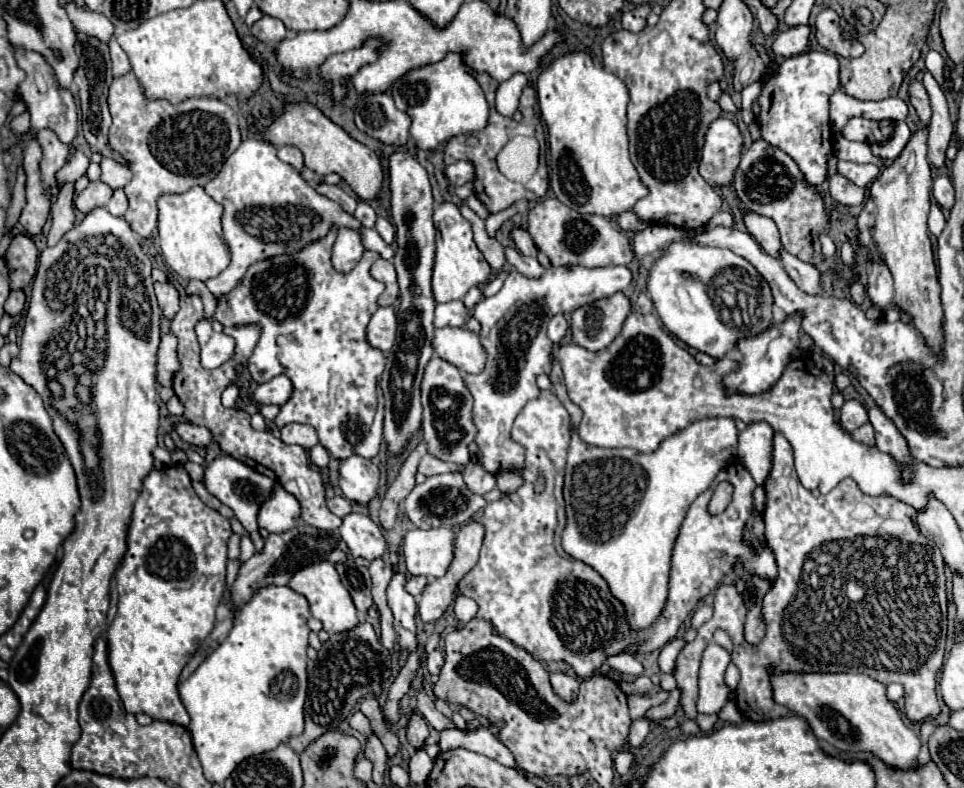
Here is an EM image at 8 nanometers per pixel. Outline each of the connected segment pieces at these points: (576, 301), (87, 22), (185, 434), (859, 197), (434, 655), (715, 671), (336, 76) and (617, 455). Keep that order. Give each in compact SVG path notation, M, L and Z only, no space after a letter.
M573 266L573 268L549 268L541 278L529 280L521 276L519 272L511 270L507 280L503 282L503 288L491 296L483 298L481 302L475 304L473 308L473 318L481 322L481 344L487 350L487 362L483 372L479 374L463 374L465 386L469 388L473 396L473 424L477 428L475 442L479 446L479 464L483 470L491 474L499 474L503 470L521 470L523 468L523 446L517 442L511 442L511 426L517 414L523 410L523 406L539 396L539 388L535 384L535 378L539 374L551 372L551 348L553 342L547 338L547 324L549 320L567 310L575 310L587 302L595 302L601 298L607 298L619 290L625 290L631 284L631 270L625 266L609 266L609 268L583 268L583 266Z
M67 2L65 8L67 8L67 14L69 14L73 26L79 32L97 38L103 44L109 44L109 40L115 36L115 26L101 12L81 8L77 2Z
M177 424L175 426L177 434L181 436L181 440L193 444L193 446L209 446L213 442L213 436L207 428L201 428L201 426L195 426L195 424Z
M829 174L829 194L835 202L845 204L845 206L855 206L865 200L865 190L855 186L851 180L843 178L841 174Z
M433 650L429 656L427 656L427 670L431 672L431 674L439 674L439 670L441 670L441 666L443 666L443 654L441 654L441 650Z
M709 644L703 650L701 668L699 668L697 712L717 714L729 702L729 688L725 686L723 680L729 662L731 662L731 654L717 644Z
M375 40L365 42L359 50L333 54L319 68L321 76L333 84L333 88L331 88L333 98L343 98L343 94L345 94L343 84L349 80L351 74L355 74L355 70L359 70L359 66L363 66L367 62L373 62L377 58L377 54L379 54L377 48L379 48L379 42L375 42Z
M701 418L687 428L665 438L651 454L641 454L631 448L607 450L585 444L577 430L571 428L571 444L565 472L565 504L567 526L563 530L563 550L575 560L595 568L609 584L611 594L619 598L627 610L627 620L633 630L651 626L661 614L667 600L671 550L679 534L681 522L693 500L705 492L715 476L735 460L737 428L735 418Z

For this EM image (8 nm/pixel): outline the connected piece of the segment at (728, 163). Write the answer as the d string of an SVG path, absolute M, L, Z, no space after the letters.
M717 118L705 132L703 154L699 162L699 174L715 184L733 184L733 172L739 164L743 148L743 136L729 118Z

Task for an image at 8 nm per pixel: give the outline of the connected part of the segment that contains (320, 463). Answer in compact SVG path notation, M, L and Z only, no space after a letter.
M315 444L311 450L309 450L309 456L311 456L311 462L317 466L317 468L325 468L329 464L329 454L327 450L321 446L321 444Z

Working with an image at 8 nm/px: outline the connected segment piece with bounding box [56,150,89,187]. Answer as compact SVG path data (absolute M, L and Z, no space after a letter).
M74 151L66 164L56 174L57 186L63 186L69 182L76 182L81 176L86 174L89 168L89 158L80 151Z

